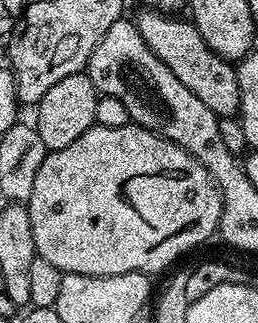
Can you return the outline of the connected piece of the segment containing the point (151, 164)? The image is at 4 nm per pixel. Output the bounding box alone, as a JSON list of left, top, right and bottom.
[28,122,222,276]

